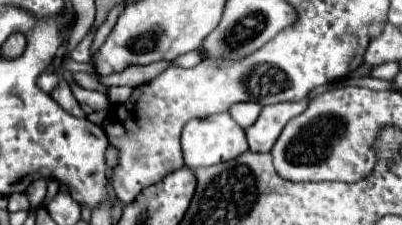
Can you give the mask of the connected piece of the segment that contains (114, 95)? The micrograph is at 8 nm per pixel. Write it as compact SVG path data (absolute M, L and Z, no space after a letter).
M113 86L113 88L109 88L107 96L109 96L109 100L113 104L121 104L121 102L127 102L129 100L131 92L133 92L131 86Z

